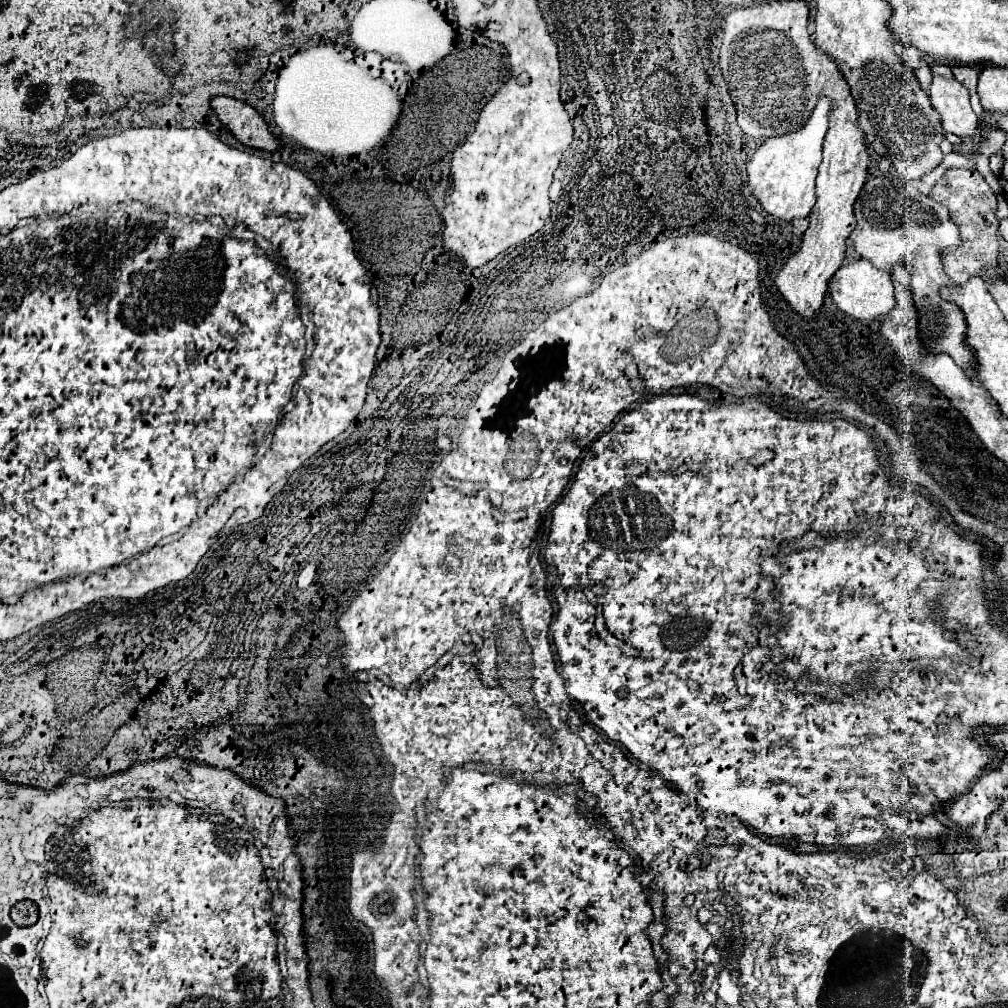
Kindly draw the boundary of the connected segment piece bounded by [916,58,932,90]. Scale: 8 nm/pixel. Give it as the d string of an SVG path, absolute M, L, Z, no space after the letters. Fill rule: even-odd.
M920 58L918 60L918 64L922 64L920 68L916 68L916 76L918 76L918 80L920 80L920 86L924 88L924 90L928 90L928 84L930 84L930 78L932 78L932 72L930 72L930 68L926 66L926 62Z

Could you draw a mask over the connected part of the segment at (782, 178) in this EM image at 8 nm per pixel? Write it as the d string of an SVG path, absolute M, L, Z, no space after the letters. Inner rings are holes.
M822 96L814 112L810 114L806 126L798 130L798 134L768 138L748 162L748 184L754 198L764 212L784 222L792 222L794 218L806 218L814 206L814 180L822 162L822 142L828 130L828 102L830 100Z

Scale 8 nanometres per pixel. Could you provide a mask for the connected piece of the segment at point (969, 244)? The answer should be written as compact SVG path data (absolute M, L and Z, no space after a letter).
M948 168L944 172L940 186L934 186L930 198L942 202L948 212L950 220L960 230L960 246L946 248L942 252L944 272L950 276L954 284L964 284L970 276L982 276L982 268L988 268L988 276L996 276L996 256L998 256L998 220L996 220L996 194L990 190L986 180L976 170L960 170Z

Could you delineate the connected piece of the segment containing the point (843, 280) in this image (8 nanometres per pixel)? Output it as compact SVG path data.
M854 260L850 264L844 264L838 268L838 272L832 276L828 292L834 300L834 304L848 316L856 320L878 320L886 312L890 312L896 304L894 298L894 284L892 276L888 272L882 272L874 268L868 260Z

